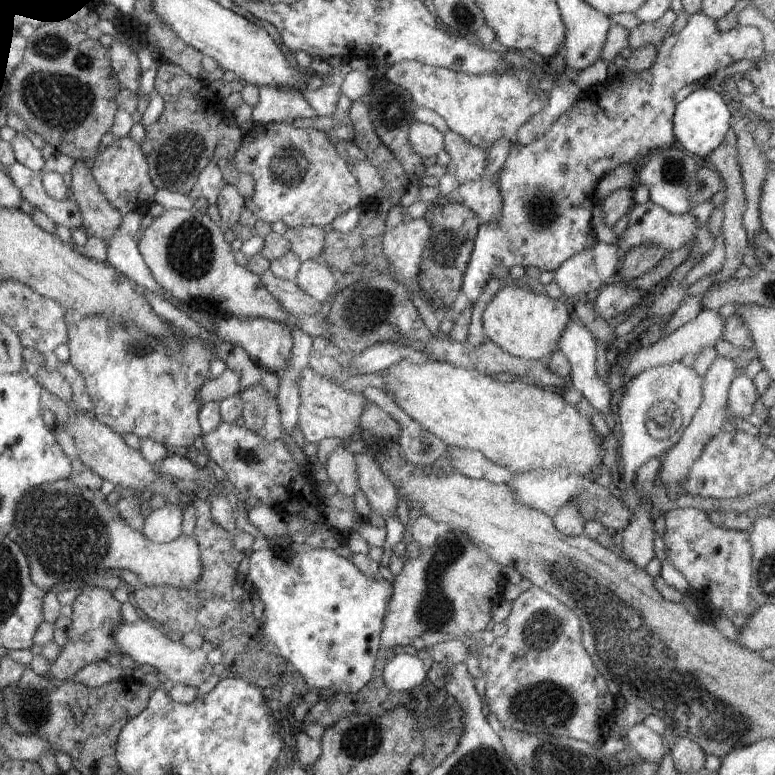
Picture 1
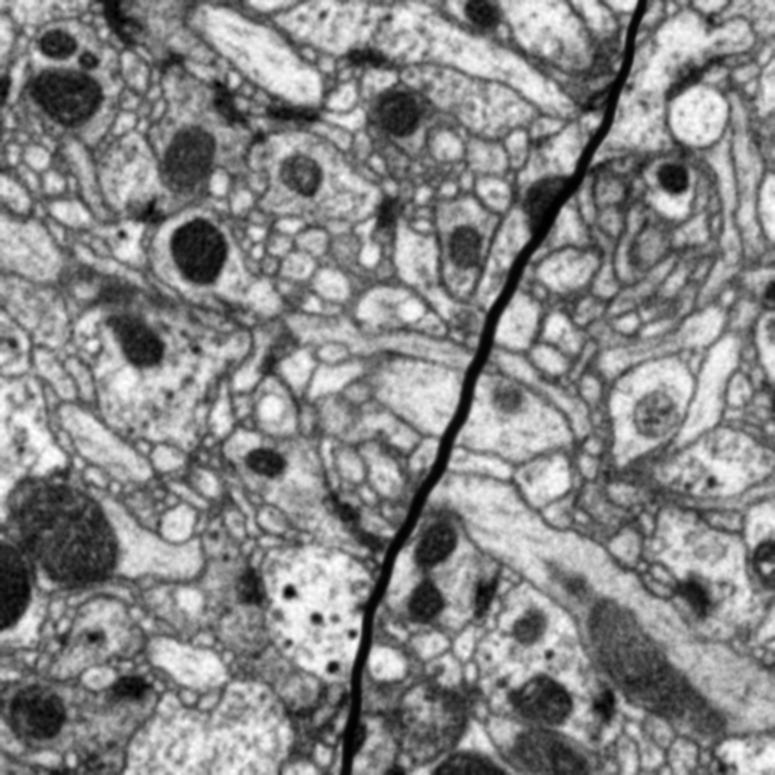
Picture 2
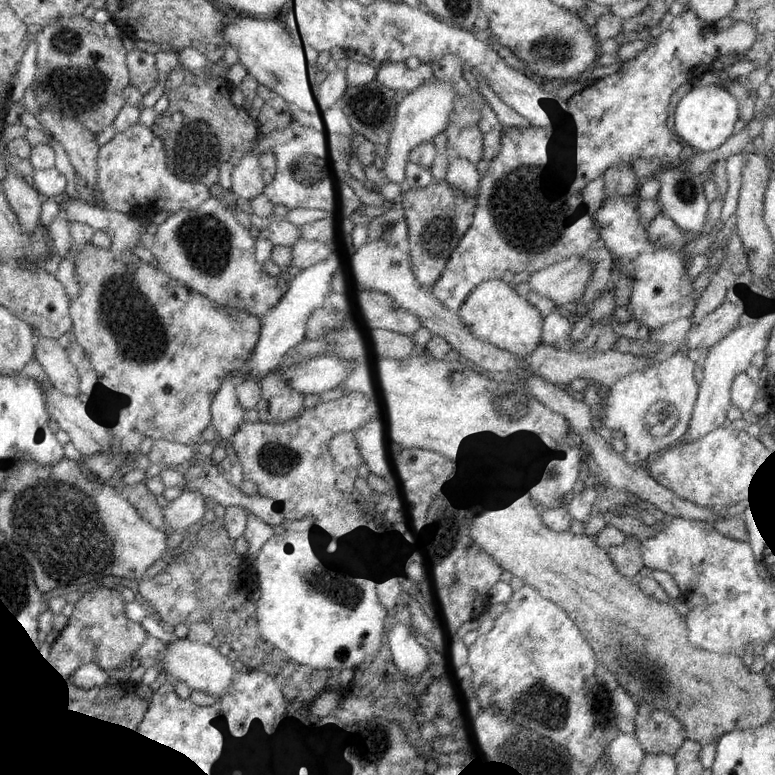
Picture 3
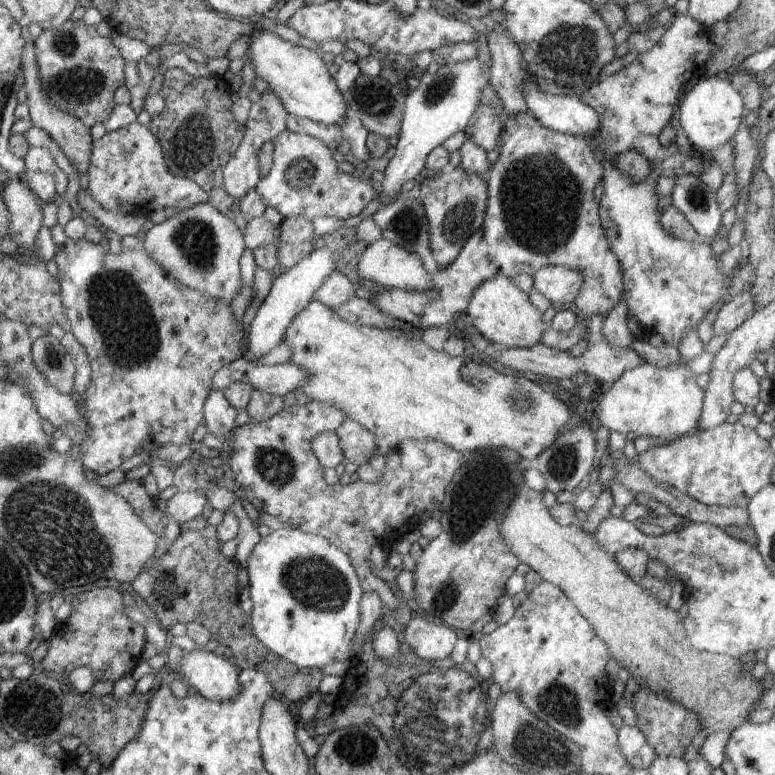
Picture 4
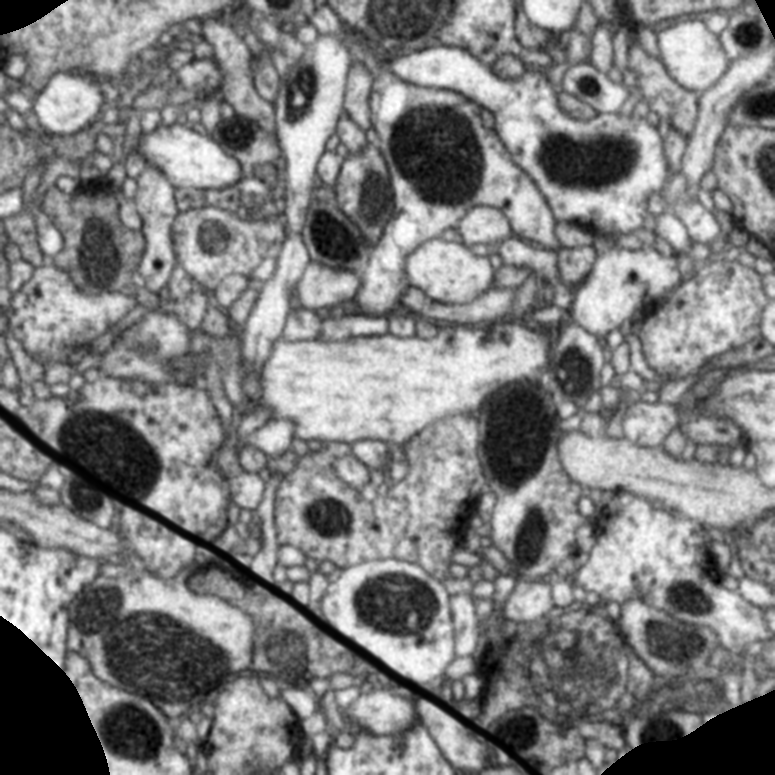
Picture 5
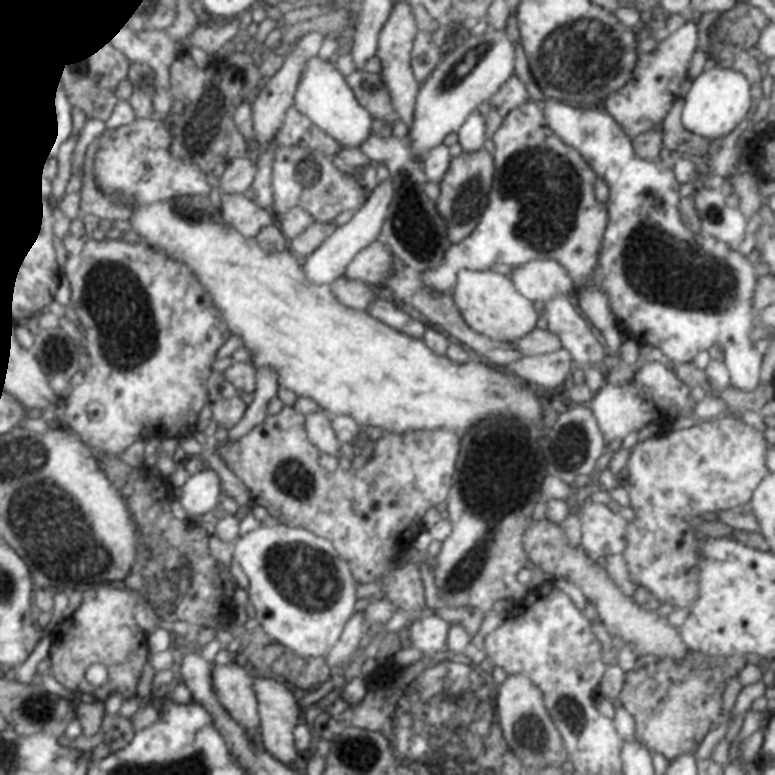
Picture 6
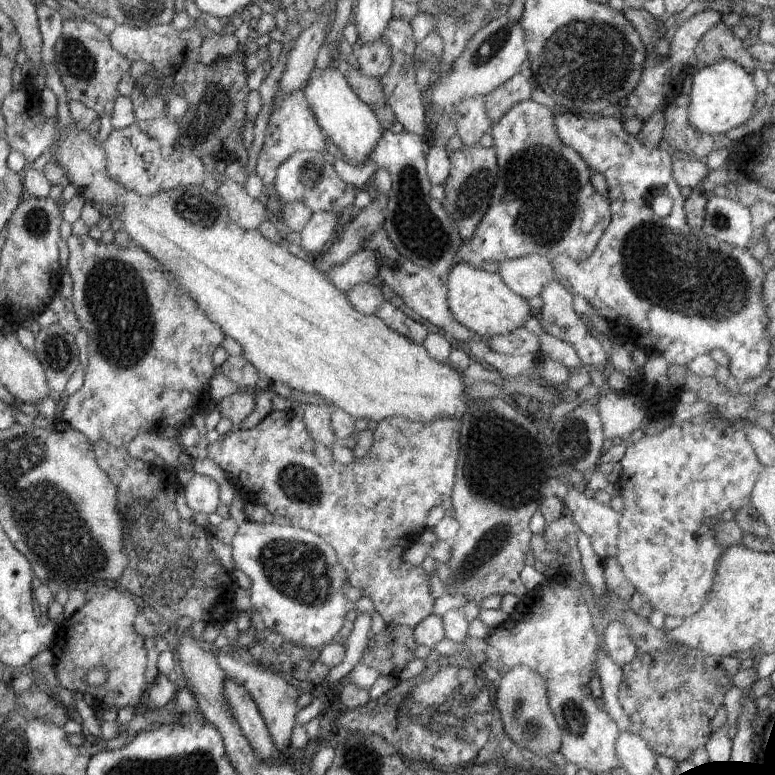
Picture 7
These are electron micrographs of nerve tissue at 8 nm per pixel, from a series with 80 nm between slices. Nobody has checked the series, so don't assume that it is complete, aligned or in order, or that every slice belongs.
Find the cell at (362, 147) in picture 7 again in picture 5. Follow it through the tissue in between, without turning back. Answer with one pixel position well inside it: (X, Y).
(187, 159)

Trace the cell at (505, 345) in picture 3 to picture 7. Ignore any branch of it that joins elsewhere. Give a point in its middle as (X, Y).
(482, 302)

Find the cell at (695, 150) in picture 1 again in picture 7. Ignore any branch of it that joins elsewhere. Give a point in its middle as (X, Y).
(723, 95)

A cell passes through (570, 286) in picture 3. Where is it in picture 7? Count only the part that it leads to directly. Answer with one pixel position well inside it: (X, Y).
(527, 277)

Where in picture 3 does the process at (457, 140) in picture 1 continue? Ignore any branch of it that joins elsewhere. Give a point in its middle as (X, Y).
(467, 143)

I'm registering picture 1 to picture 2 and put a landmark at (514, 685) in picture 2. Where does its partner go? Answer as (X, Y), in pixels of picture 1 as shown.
(523, 688)

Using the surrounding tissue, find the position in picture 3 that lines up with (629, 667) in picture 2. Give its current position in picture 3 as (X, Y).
(629, 672)

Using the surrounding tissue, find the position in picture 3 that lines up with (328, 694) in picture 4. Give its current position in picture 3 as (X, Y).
(339, 691)

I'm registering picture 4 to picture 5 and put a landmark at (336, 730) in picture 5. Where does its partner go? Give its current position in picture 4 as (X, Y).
(176, 676)

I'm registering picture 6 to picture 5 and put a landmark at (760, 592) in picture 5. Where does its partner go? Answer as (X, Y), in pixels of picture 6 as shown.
(633, 735)

